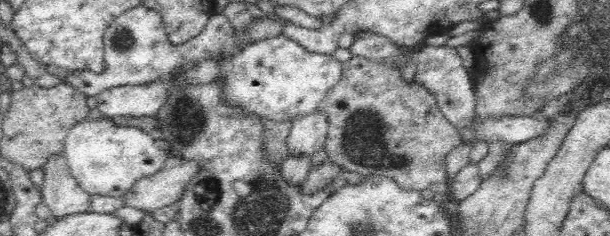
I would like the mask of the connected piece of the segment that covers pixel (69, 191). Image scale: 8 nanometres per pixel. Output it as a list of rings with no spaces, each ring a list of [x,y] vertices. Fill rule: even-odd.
[[[52,154],[42,169],[42,202],[49,207],[56,220],[90,210],[92,196],[89,196],[71,176],[66,158],[62,154]]]

